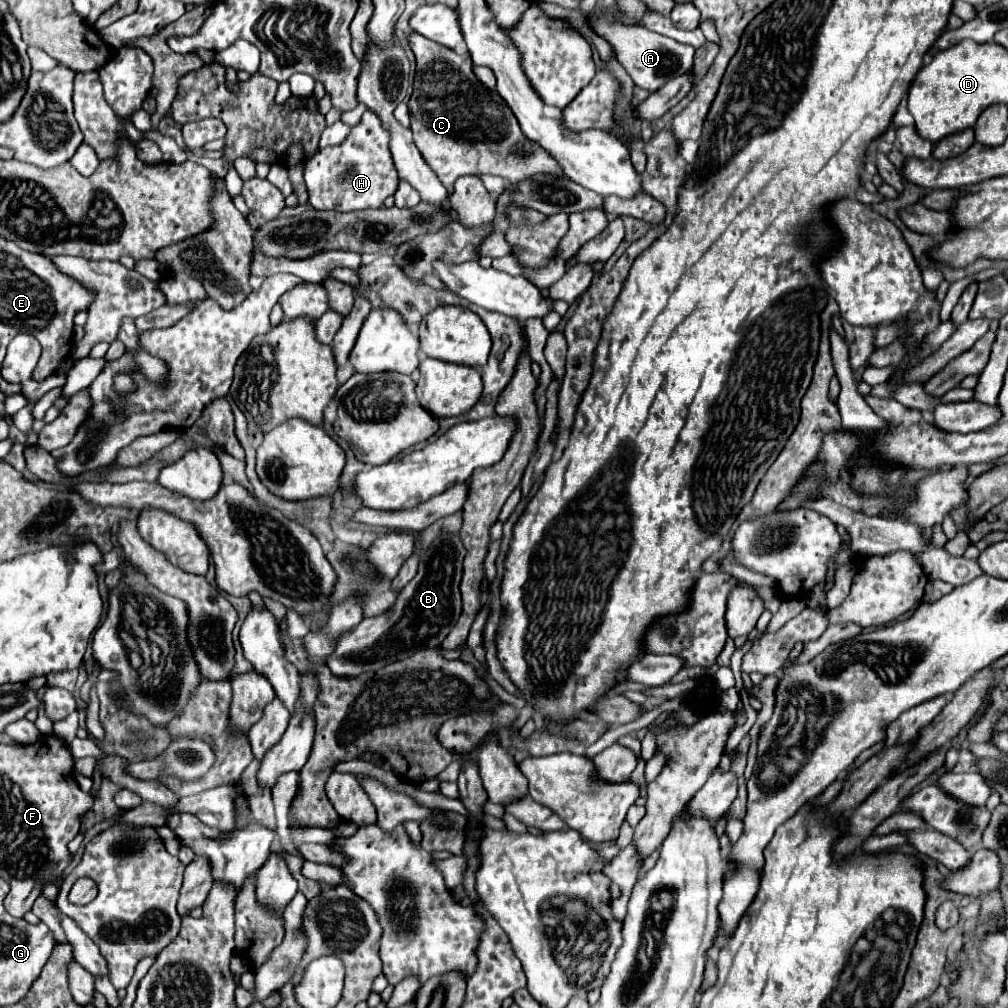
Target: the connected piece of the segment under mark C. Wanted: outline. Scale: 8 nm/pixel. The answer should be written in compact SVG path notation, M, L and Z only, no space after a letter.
M416 32L410 34L410 48L416 56L414 92L408 102L410 130L416 134L416 146L446 186L448 196L456 178L464 174L498 174L508 182L516 182L536 172L560 174L560 166L524 138L516 116L498 92L488 92L472 72L472 62L458 56Z

